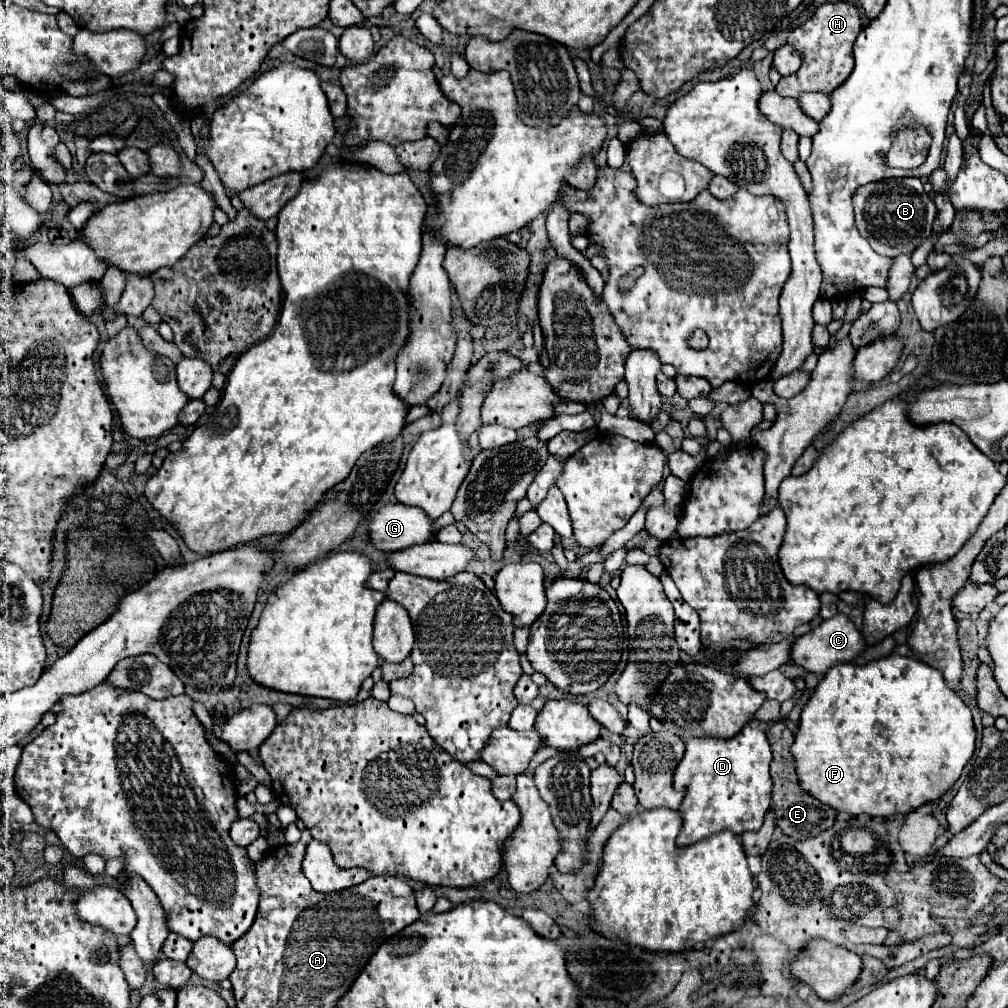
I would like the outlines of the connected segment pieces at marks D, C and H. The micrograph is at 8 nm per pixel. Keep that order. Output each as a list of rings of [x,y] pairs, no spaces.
[[[751,719],[733,739],[689,739],[685,755],[673,775],[673,787],[677,791],[685,789],[685,799],[679,807],[683,829],[677,837],[677,845],[693,845],[723,829],[735,835],[745,831],[759,831],[763,817],[771,807],[769,763],[771,747],[767,743],[761,721],[757,719]]]
[[[835,615],[833,619],[827,619],[823,621],[819,627],[815,627],[813,631],[793,639],[793,647],[791,647],[791,655],[789,655],[789,661],[811,671],[811,673],[819,673],[819,675],[825,675],[829,667],[833,667],[835,663],[841,663],[841,661],[851,661],[855,659],[857,655],[861,655],[865,649],[865,641],[863,641],[863,635],[861,631],[843,615]]]
[[[827,1],[823,3],[817,13],[807,19],[801,27],[793,29],[787,43],[799,51],[803,63],[801,69],[789,77],[783,77],[775,91],[783,97],[797,99],[805,91],[819,91],[819,93],[831,93],[837,89],[847,75],[853,71],[853,43],[857,35],[861,33],[863,23],[859,17],[859,11],[855,3],[851,1]]]

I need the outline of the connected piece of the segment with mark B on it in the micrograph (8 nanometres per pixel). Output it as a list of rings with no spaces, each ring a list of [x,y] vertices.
[[[917,177],[883,179],[863,185],[853,195],[853,207],[859,233],[871,243],[871,247],[879,255],[891,259],[903,253],[913,253],[919,243],[931,235],[931,225],[937,215],[933,199],[929,199],[921,179]]]

